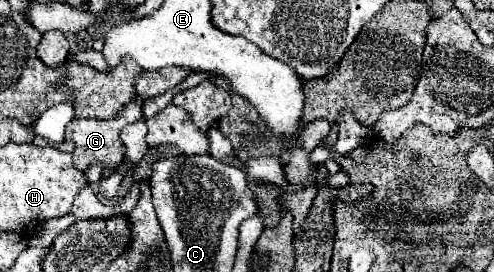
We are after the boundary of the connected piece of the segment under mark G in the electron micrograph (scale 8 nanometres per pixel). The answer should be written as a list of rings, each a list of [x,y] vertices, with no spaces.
[[[135,97],[131,99],[125,109],[121,109],[113,119],[73,119],[73,123],[67,125],[65,129],[65,139],[75,141],[75,151],[73,151],[73,163],[79,171],[85,171],[91,163],[101,163],[103,169],[115,169],[123,163],[125,159],[125,145],[119,139],[119,131],[125,125],[137,123],[143,119],[143,99]]]

